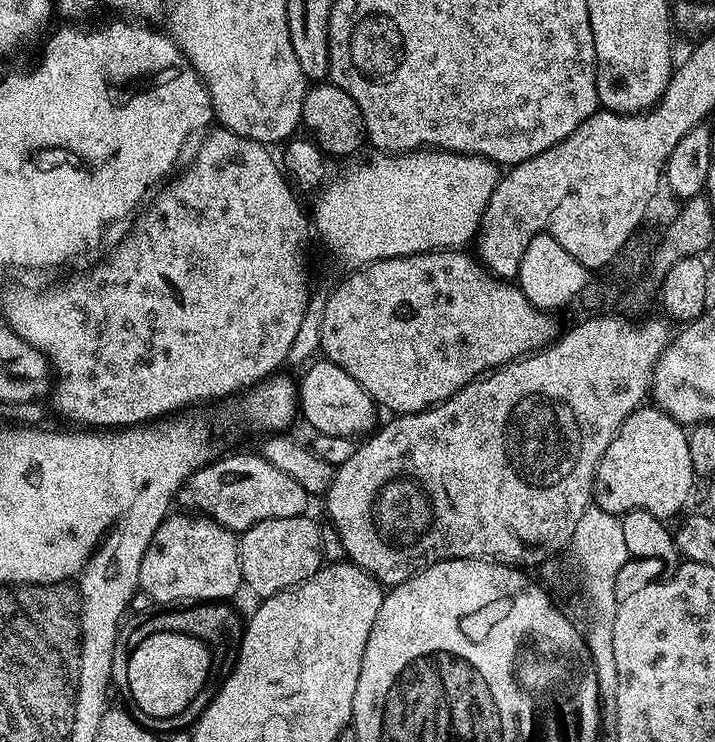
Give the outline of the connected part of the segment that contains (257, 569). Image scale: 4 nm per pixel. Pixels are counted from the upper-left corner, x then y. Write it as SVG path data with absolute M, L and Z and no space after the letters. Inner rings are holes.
M311 515L295 516L294 518L274 518L263 520L239 533L240 541L240 578L245 589L256 595L256 598L273 596L284 592L293 584L308 580L322 566L320 560L320 528L311 520Z

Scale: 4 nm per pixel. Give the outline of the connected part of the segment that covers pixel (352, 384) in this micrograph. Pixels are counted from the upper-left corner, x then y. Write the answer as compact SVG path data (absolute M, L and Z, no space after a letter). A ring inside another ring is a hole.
M320 358L309 363L303 372L304 377L298 380L298 408L302 420L304 416L305 422L313 428L313 433L360 438L377 427L376 401L360 383L350 378L350 374L346 374L346 370L342 370L342 366L330 359Z

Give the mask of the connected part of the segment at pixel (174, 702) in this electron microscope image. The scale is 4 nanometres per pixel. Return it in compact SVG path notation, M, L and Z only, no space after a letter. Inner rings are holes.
M190 632L151 634L135 644L128 656L128 692L133 702L156 720L168 720L186 711L208 680L214 661L213 649Z

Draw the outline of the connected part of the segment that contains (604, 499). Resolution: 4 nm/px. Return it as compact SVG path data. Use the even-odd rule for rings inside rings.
M641 406L628 415L618 434L614 434L610 446L606 446L606 454L602 454L594 474L592 499L596 506L618 517L626 512L646 510L655 516L669 518L687 502L692 492L692 479L694 473L690 466L690 446L685 425L658 407Z

